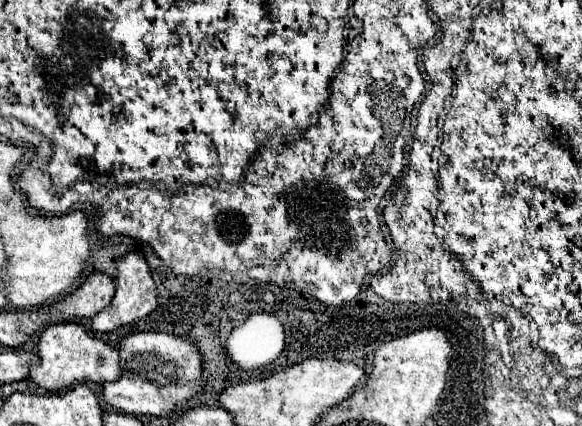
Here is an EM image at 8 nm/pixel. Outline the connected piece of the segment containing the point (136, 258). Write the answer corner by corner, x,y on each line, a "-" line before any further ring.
128,252
118,262
118,276
116,276
116,294
112,302
92,318
92,328
98,332
112,332
124,324
136,322
146,318
156,308
156,286
148,264
140,252

